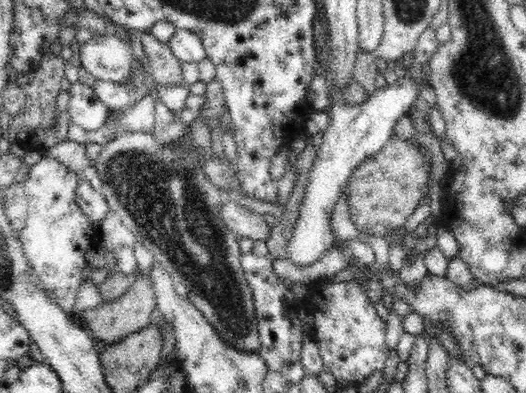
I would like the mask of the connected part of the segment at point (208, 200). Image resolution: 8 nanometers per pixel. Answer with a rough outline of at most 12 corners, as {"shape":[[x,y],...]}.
{"shape":[[206,104],[177,144],[124,132],[95,168],[130,229],[230,347],[259,353]]}

